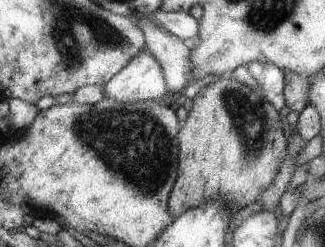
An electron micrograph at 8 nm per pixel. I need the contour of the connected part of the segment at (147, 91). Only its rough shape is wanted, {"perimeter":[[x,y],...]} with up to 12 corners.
{"perimeter":[[147,49],[102,85],[121,103],[167,95],[161,63]]}

